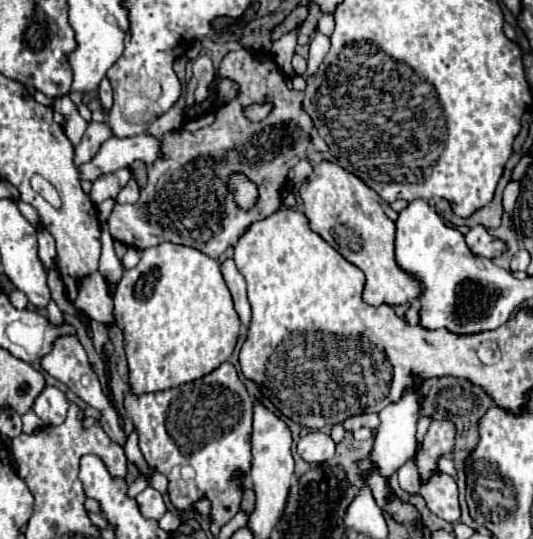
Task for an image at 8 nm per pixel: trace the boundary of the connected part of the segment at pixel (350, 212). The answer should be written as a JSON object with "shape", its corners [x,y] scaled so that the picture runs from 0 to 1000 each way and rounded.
{"shape":[[[600,301],[567,345],[561,365],[570,375],[570,397],[582,404],[585,427],[687,508],[679,545],[687,564],[750,568],[788,553],[788,519],[750,501],[739,482],[739,412],[717,393],[698,349],[630,301]]]}

